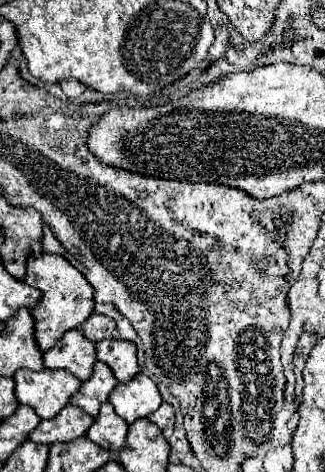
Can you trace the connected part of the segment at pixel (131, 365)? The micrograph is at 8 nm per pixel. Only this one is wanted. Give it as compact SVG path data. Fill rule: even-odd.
M101 340L97 342L97 358L111 366L119 382L127 382L139 374L137 346L125 340Z

